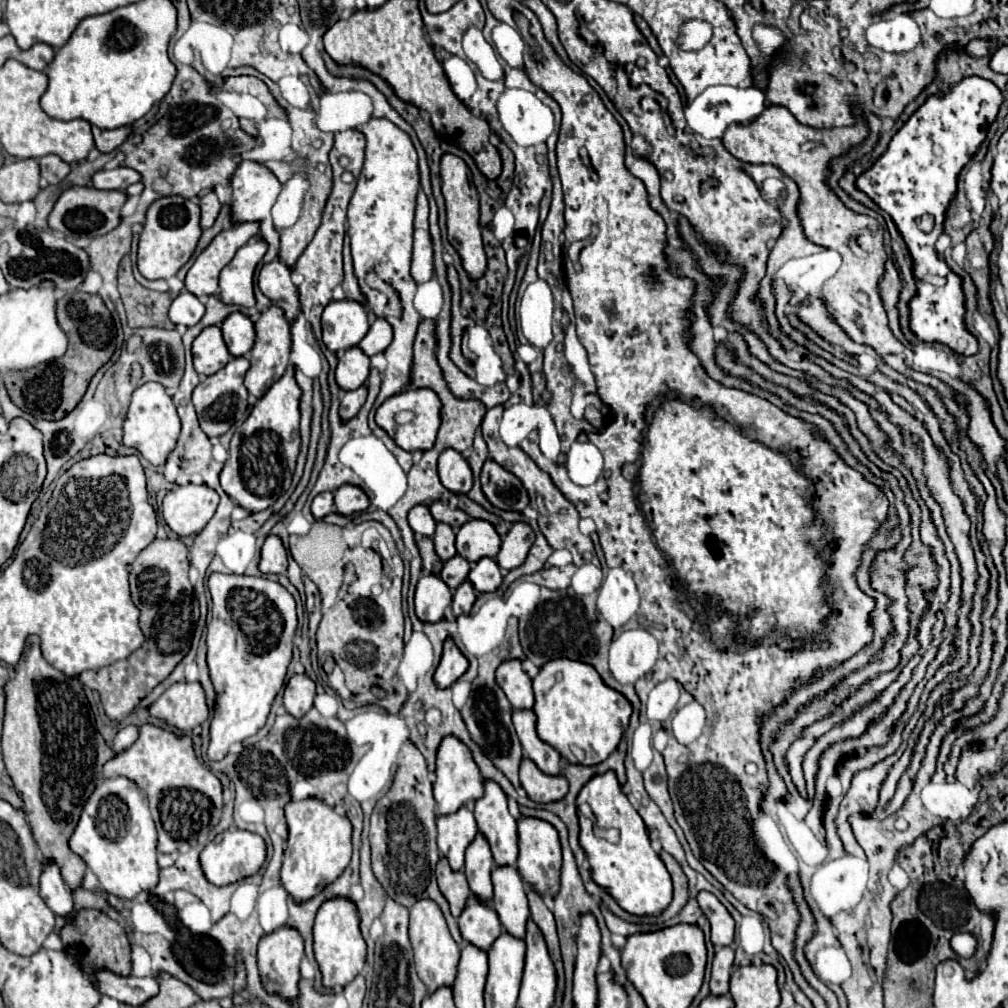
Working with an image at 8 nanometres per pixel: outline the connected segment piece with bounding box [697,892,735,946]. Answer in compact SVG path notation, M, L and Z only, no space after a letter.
M699 892L697 900L703 914L711 922L711 942L715 946L729 946L733 942L735 932L735 920L729 914L729 910L711 892Z

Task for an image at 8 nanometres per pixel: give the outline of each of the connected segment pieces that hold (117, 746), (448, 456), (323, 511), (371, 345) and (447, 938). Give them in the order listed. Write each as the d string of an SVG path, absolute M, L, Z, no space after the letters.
M129 724L129 726L121 728L119 734L115 736L115 740L113 740L113 750L119 754L119 752L123 752L125 748L129 748L137 738L139 738L139 726Z
M447 448L439 454L439 478L451 492L467 494L473 488L473 472L461 452Z
M321 492L321 494L315 496L315 500L311 504L311 512L317 520L321 520L323 516L333 512L333 504L335 504L333 502L333 492Z
M377 318L369 332L363 336L363 340L359 342L359 348L367 354L367 356L373 356L377 352L383 352L393 340L393 328L391 324L385 320L385 318Z
M423 898L423 900L417 900L417 904L409 908L409 938L411 938L411 946L415 954L415 968L417 968L419 978L425 982L425 986L429 990L437 990L439 986L451 986L457 974L461 950L457 942L451 938L443 912L433 900Z

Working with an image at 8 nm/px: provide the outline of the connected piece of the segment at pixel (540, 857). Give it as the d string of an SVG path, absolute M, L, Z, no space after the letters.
M519 816L517 828L519 828L519 858L517 858L519 874L541 896L545 892L555 894L559 888L559 868L561 868L561 844L557 828L541 818L531 816Z

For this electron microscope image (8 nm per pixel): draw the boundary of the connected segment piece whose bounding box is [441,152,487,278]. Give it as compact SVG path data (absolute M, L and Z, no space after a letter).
M443 154L441 158L441 182L443 182L443 196L447 204L447 232L449 242L455 246L459 256L463 258L463 266L471 278L483 276L487 268L487 258L481 240L481 226L479 226L479 196L475 186L469 180L467 164L455 154Z

